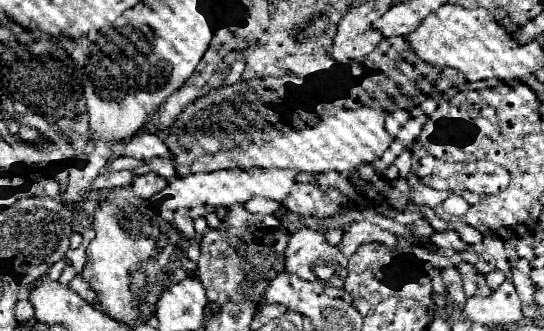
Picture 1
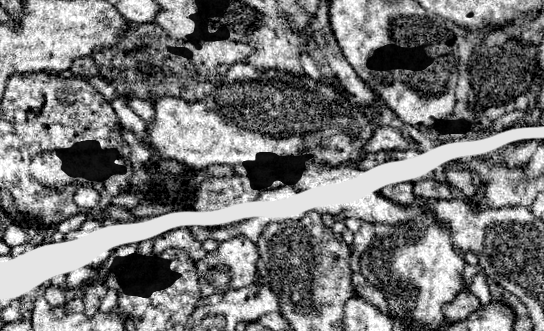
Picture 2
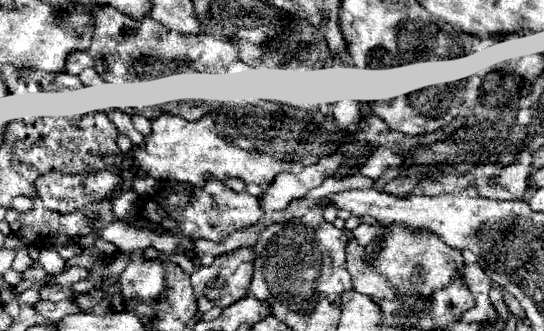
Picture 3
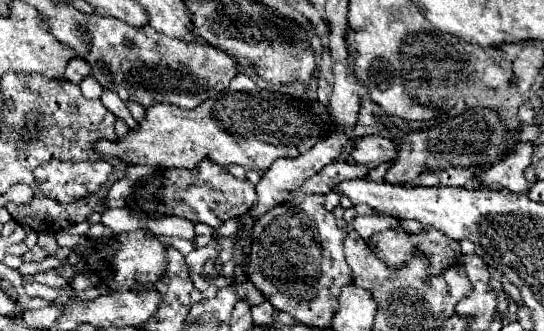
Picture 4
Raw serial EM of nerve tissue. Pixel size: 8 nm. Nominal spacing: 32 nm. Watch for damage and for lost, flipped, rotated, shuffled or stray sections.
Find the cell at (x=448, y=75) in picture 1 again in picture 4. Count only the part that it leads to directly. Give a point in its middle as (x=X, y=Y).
(x=78, y=69)

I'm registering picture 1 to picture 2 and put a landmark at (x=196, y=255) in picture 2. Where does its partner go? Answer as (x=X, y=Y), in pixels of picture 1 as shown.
(x=349, y=248)

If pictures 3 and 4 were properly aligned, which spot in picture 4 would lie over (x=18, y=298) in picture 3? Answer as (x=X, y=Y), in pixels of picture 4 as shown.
(x=16, y=282)

